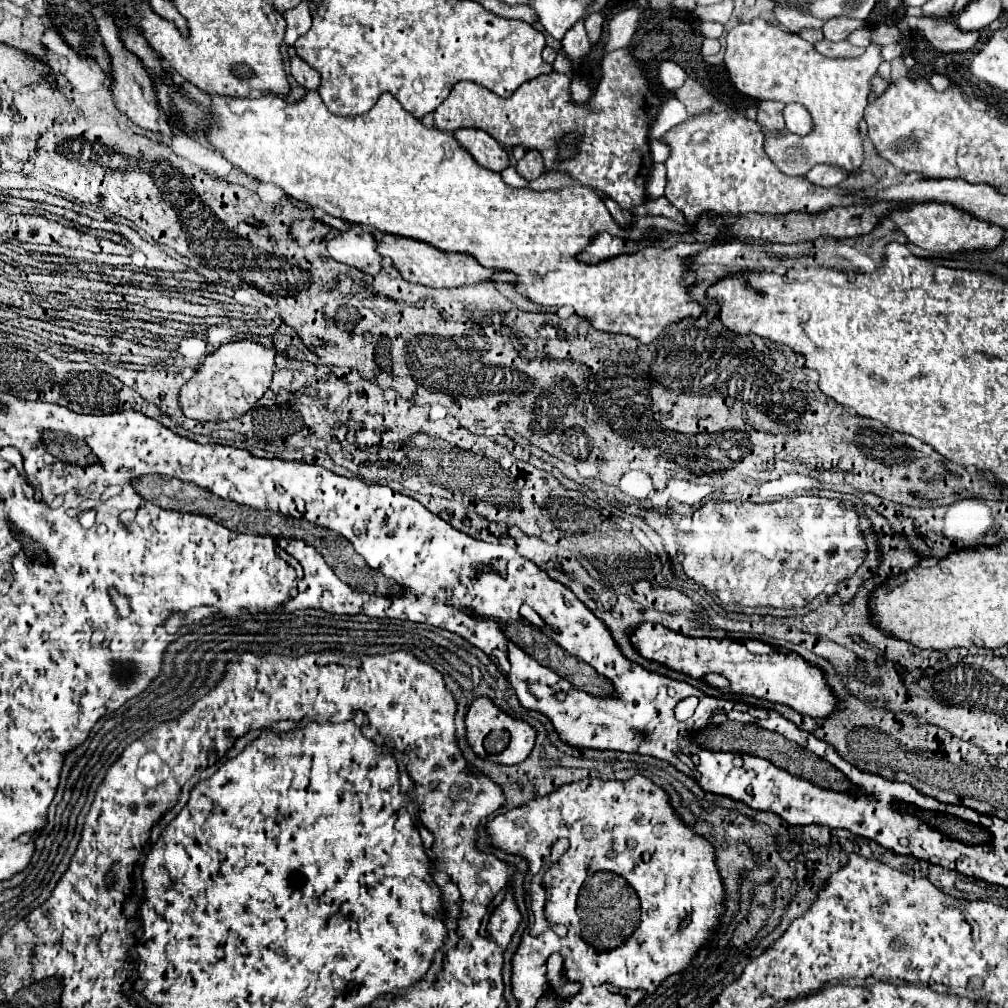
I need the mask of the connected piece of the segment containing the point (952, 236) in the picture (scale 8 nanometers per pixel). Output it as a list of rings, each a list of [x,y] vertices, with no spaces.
[[[929,202],[925,206],[909,206],[907,210],[905,208],[895,210],[889,214],[889,220],[897,224],[897,230],[901,230],[909,238],[909,242],[913,242],[919,248],[925,248],[929,252],[939,252],[939,254],[975,250],[975,248],[997,248],[1005,234],[1001,226],[971,218],[969,214],[961,210],[953,210],[953,206],[939,206],[935,202]]]

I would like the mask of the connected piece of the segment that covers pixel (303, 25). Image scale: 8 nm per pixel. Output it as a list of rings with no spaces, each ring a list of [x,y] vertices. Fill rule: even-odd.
[[[301,2],[297,8],[287,10],[283,16],[287,20],[287,28],[285,28],[283,42],[287,46],[293,46],[293,42],[311,28],[311,12],[307,8],[307,2]]]

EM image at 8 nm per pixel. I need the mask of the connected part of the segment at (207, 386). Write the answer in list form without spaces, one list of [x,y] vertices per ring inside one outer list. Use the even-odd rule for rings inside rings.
[[[253,340],[227,342],[197,368],[197,376],[181,388],[181,410],[187,418],[199,422],[231,420],[245,414],[265,394],[275,372],[275,348],[267,348]]]

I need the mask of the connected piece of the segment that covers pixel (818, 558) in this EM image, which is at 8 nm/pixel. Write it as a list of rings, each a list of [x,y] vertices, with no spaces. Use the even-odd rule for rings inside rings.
[[[799,496],[763,504],[709,500],[693,512],[691,530],[683,544],[681,566],[691,580],[717,594],[723,604],[803,608],[825,592],[825,586],[847,580],[865,562],[867,546],[865,534],[859,530],[859,520],[861,516],[851,502],[837,502],[835,498]]]

